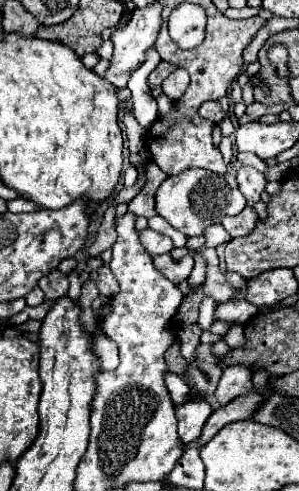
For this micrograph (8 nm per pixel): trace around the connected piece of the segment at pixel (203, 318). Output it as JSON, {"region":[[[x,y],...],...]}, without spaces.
{"region":[[[205,297],[205,299],[201,301],[197,323],[201,325],[201,329],[203,329],[203,331],[207,331],[207,329],[209,329],[209,325],[213,323],[213,311],[215,311],[215,307],[217,307],[217,303],[215,303],[211,297]]]}

